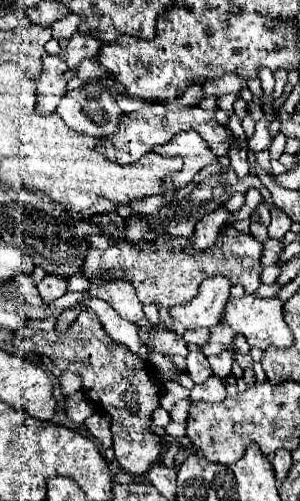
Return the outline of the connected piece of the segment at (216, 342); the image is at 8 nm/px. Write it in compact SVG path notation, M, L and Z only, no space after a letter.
M218 323L218 325L212 327L210 341L208 341L208 345L202 347L202 353L204 353L204 355L218 355L218 353L222 353L222 351L230 351L230 353L232 353L232 359L234 359L234 355L236 355L234 337L236 337L236 333L234 333L228 325Z

